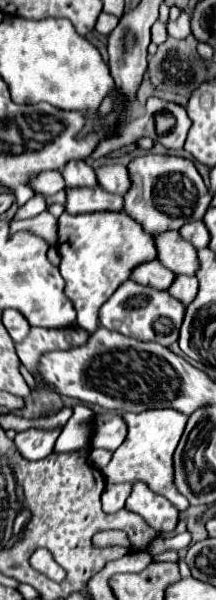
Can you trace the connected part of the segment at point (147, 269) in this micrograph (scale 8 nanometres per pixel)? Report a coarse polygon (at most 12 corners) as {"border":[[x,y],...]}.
{"border":[[162,263],[134,269],[136,283],[168,291],[176,275]]}

